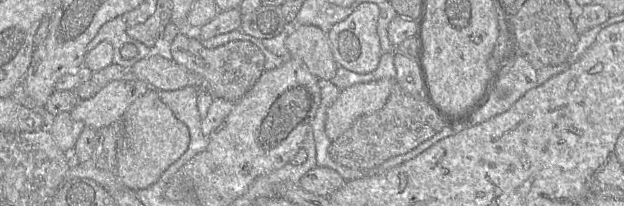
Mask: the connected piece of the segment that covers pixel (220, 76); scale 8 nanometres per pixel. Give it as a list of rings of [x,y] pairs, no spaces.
[[[199,30],[180,31],[170,44],[172,59],[181,67],[199,75],[213,98],[237,103],[264,73],[265,57],[248,41],[234,41],[215,49],[207,49],[199,39]]]

